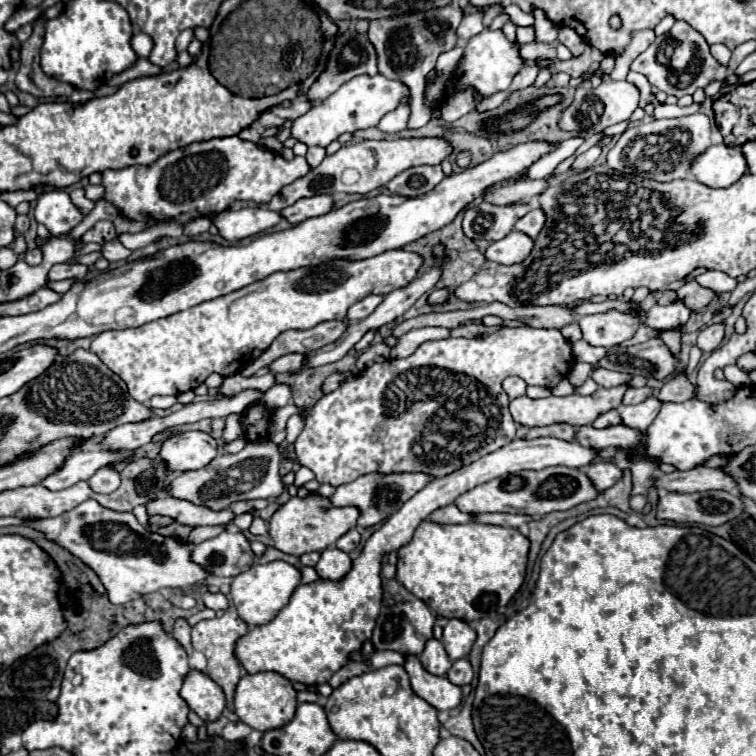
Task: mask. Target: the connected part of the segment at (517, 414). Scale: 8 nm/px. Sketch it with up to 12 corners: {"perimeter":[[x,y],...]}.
{"perimeter":[[627,386],[509,404],[517,424],[589,426],[621,404]]}

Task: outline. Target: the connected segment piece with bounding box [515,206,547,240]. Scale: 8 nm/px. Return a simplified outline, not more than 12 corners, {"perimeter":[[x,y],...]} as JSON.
{"perimeter":[[537,206],[517,220],[515,230],[533,240],[543,230],[547,216]]}

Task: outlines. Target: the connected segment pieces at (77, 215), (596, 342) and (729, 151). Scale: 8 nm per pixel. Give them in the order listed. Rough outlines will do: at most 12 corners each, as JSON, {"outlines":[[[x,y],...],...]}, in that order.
{"outlines":[[[65,190],[37,198],[35,220],[63,236],[83,220]],[[607,312],[579,320],[583,340],[611,348],[629,340],[639,312]],[[712,143],[691,172],[709,188],[747,174],[740,146]]]}

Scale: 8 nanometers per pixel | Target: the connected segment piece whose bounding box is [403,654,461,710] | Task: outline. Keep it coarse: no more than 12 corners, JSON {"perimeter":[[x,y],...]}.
{"perimeter":[[403,654],[417,696],[435,710],[461,702],[461,688],[429,674],[419,656]]}

